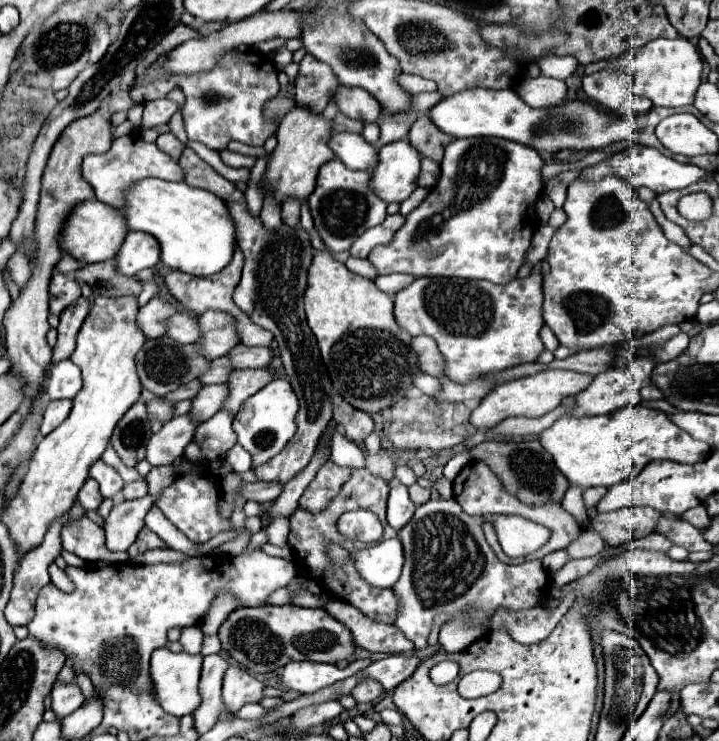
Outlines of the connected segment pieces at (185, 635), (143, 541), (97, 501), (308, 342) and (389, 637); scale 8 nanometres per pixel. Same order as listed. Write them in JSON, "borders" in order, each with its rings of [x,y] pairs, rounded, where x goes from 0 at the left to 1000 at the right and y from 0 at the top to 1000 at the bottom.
{"borders":[[[[274,842],[255,848],[249,866],[255,869],[255,877],[257,880],[277,883],[280,880],[280,869],[282,869],[282,853],[280,853],[280,848]]],[[[199,713],[199,715],[193,718],[188,734],[177,742],[179,756],[191,753],[193,748],[199,748],[199,745],[204,745],[204,742],[210,742],[210,740],[232,740],[232,734],[229,734],[218,721],[213,721],[207,713]]],[[[124,645],[124,648],[115,653],[115,659],[113,659],[110,667],[107,667],[107,675],[113,677],[113,683],[115,683],[118,688],[138,688],[140,677],[143,677],[143,669],[140,669],[138,656],[135,656],[135,650],[132,650],[129,645]]],[[[266,200],[255,202],[249,213],[249,224],[255,227],[257,246],[263,251],[291,256],[316,275],[318,291],[327,302],[330,329],[341,343],[338,375],[324,397],[324,405],[338,421],[346,424],[346,429],[355,437],[380,448],[391,472],[391,486],[399,502],[399,513],[416,537],[419,551],[413,559],[413,588],[408,588],[408,596],[402,596],[402,602],[396,602],[396,607],[391,607],[385,618],[377,618],[374,623],[369,623],[369,629],[360,629],[355,634],[355,642],[366,650],[382,648],[382,650],[396,653],[430,626],[430,618],[435,615],[435,607],[441,602],[441,591],[446,591],[452,575],[463,564],[460,561],[463,559],[460,556],[460,526],[463,526],[460,510],[446,486],[441,456],[433,451],[424,432],[424,418],[421,418],[421,394],[427,386],[427,362],[435,348],[435,332],[430,327],[430,316],[419,305],[410,305],[410,308],[391,305],[385,313],[369,310],[363,297],[352,294],[344,286],[338,259],[330,256],[318,243],[305,238]]],[[[460,810],[460,815],[455,815],[455,826],[488,853],[491,866],[499,874],[533,883],[577,877],[577,872],[558,856],[558,850],[552,850],[552,845],[519,839],[513,831],[502,829],[502,823],[497,823],[494,818],[485,818],[474,810]]]]}

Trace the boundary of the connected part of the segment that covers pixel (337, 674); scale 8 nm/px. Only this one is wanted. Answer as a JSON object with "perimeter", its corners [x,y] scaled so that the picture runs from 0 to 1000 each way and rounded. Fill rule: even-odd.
{"perimeter":[[[494,891],[480,901],[466,896],[441,896],[441,893],[402,893],[394,907],[388,907],[391,920],[399,931],[413,931],[419,937],[435,937],[446,928],[455,928],[471,918],[491,912],[499,904],[508,904],[519,891]]]}

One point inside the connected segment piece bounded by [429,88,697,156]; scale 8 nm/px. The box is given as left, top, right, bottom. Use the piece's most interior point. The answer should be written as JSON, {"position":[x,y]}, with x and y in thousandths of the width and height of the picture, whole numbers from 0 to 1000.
{"position":[663,151]}

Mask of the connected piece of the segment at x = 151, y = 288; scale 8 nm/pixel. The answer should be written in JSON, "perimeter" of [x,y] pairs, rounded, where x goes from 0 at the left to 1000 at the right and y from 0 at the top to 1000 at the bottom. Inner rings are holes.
{"perimeter":[[[207,378],[207,381],[202,381],[199,383],[199,391],[196,391],[196,397],[193,397],[193,413],[199,413],[199,410],[204,410],[213,399],[218,399],[221,397],[221,389],[218,389],[218,383],[213,381],[213,378]]]}

